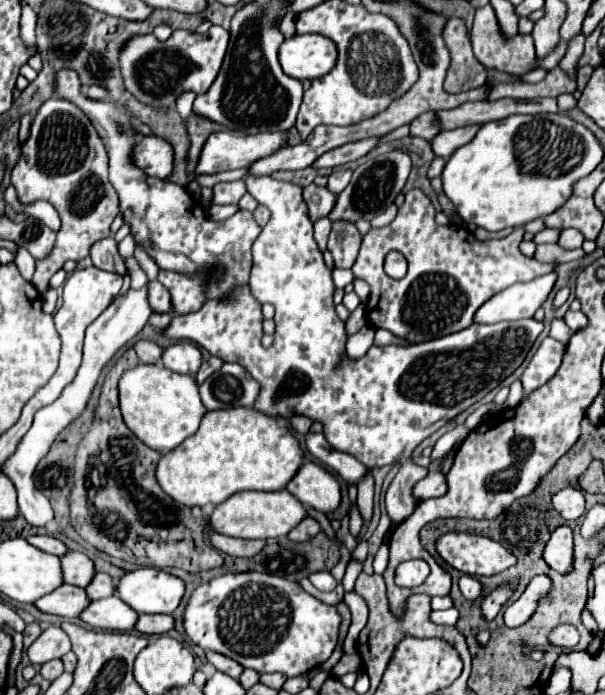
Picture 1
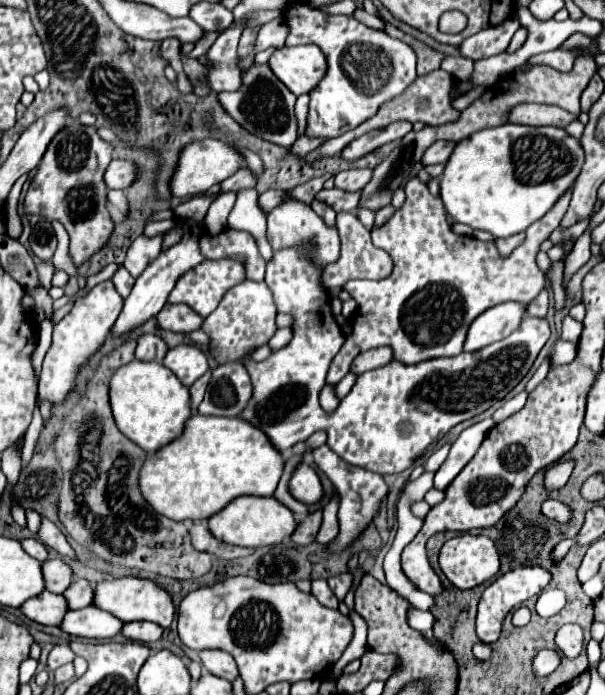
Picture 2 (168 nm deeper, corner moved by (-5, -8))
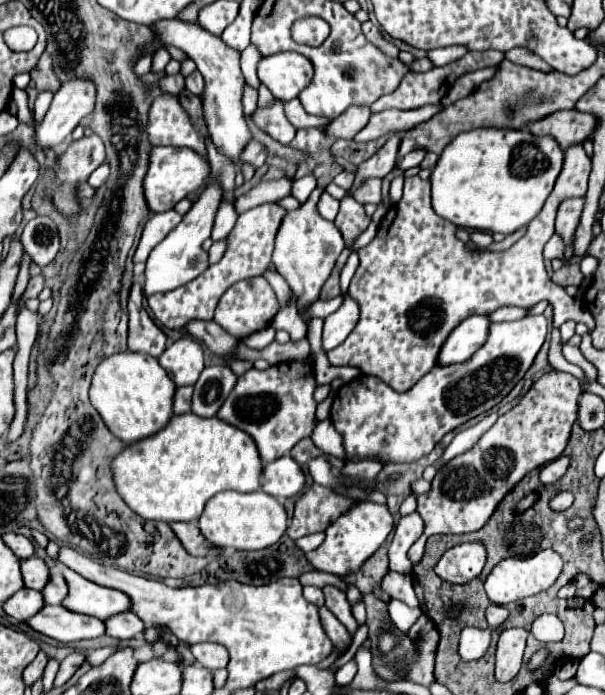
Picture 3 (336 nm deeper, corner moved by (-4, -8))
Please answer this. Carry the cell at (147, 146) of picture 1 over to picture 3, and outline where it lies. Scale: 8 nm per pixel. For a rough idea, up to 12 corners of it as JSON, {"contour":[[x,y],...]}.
{"contour":[[103,163],[97,167],[89,185],[99,189],[109,177],[109,165]]}

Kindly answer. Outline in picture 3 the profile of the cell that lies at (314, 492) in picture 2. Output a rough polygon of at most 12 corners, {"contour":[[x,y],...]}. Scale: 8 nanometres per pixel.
{"contour":[[291,457],[263,465],[261,489],[277,499],[305,487]]}

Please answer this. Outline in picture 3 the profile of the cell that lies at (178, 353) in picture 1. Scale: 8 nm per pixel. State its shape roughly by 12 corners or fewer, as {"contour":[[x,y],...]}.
{"contour":[[191,337],[167,347],[159,363],[177,387],[193,385],[205,367]]}

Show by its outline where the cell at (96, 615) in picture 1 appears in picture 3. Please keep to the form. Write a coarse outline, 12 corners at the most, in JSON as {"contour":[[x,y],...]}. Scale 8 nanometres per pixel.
{"contour":[[45,605],[25,623],[61,643],[105,635],[101,619]]}

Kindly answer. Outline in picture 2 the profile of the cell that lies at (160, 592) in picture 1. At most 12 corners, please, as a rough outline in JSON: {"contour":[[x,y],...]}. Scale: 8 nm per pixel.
{"contour":[[150,579],[94,585],[94,605],[118,619],[168,629],[172,595]]}

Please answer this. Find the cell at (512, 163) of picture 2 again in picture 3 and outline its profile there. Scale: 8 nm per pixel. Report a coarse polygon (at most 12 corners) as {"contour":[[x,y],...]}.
{"contour":[[459,133],[431,171],[453,225],[513,233],[563,167],[553,137]]}

